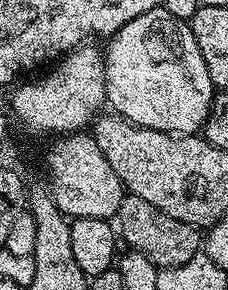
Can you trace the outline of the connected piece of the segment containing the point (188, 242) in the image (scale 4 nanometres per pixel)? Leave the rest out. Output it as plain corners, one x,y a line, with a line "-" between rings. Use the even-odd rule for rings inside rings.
127,195
123,203
119,203
119,211
115,218
115,229
120,240
125,241
130,250
147,255
151,263
157,265
158,270
179,267
187,263
187,259
198,256
203,249
203,237
194,225
183,223
179,219
171,219
159,211
159,207
151,207
147,199
139,199

